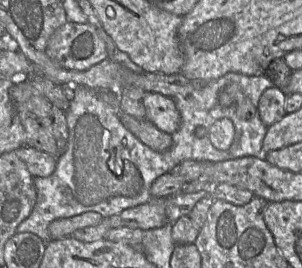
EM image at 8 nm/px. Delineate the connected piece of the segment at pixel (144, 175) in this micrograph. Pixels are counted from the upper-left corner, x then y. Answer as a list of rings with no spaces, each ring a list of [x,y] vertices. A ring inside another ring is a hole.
[[[227,73],[205,83],[204,87],[187,95],[174,96],[181,115],[180,127],[172,133],[173,144],[163,152],[157,152],[142,143],[125,128],[116,110],[100,94],[100,91],[83,85],[74,85],[75,94],[66,111],[68,143],[65,152],[57,158],[55,171],[48,177],[34,177],[37,191],[35,206],[30,215],[17,227],[17,232],[31,232],[45,242],[50,240],[48,227],[57,219],[70,218],[85,212],[97,212],[103,218],[123,210],[148,203],[153,197],[150,188],[155,179],[171,171],[185,160],[222,161],[245,156],[263,156],[263,140],[267,126],[260,114],[249,120],[240,118],[234,108],[219,104],[218,95],[227,85],[236,83],[243,93],[257,106],[263,92],[274,84],[266,75]],[[229,118],[235,127],[231,146],[220,150],[213,146],[209,129],[218,119]],[[198,127],[206,129],[206,135],[196,135]]]

